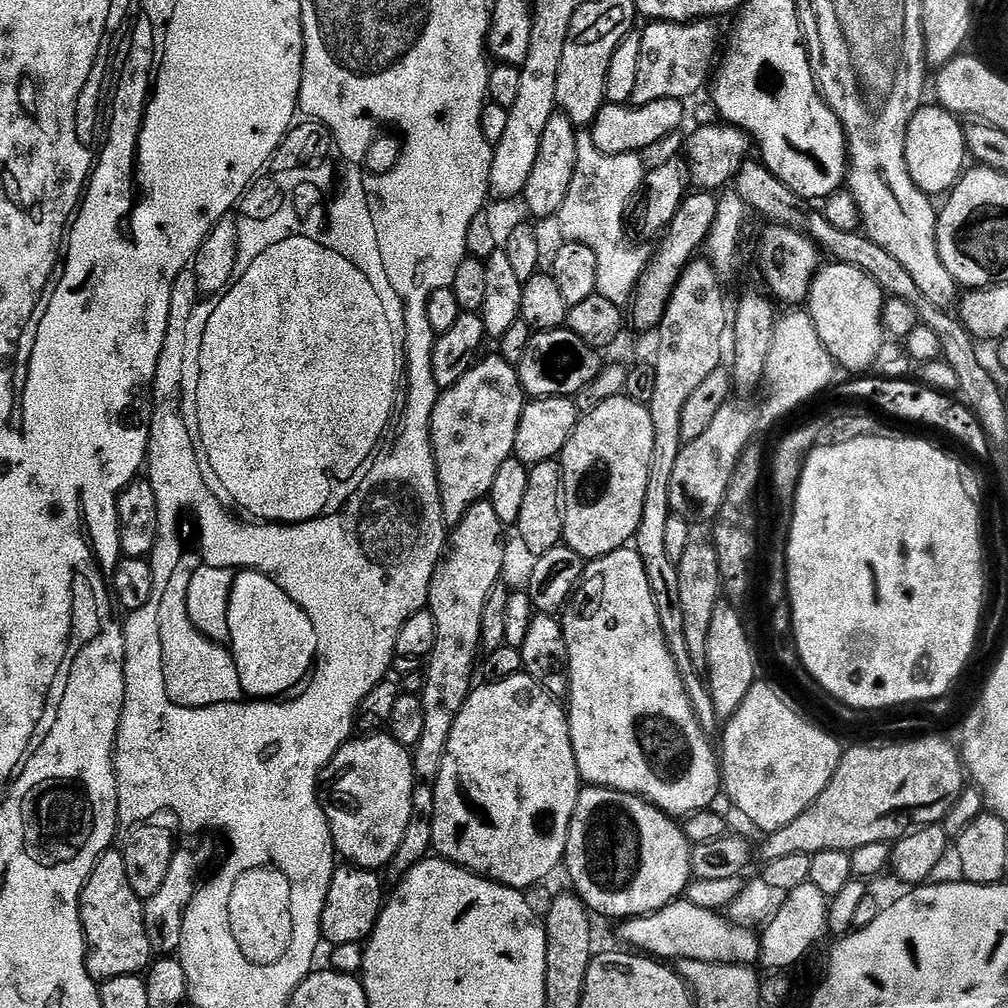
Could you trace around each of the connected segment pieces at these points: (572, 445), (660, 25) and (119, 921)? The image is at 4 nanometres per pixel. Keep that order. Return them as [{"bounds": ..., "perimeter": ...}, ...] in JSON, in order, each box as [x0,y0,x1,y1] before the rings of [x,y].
[{"bounds":[558,394,654,561],"perimeter":[[[621,394],[602,402],[594,410],[583,413],[571,438],[566,442],[563,452],[558,457],[560,471],[564,478],[564,538],[563,543],[572,548],[585,561],[605,556],[614,550],[625,547],[635,537],[638,526],[642,522],[642,506],[646,502],[646,482],[650,478],[650,462],[654,458],[654,418],[650,418],[647,404],[639,404],[630,399],[627,394]]]},{"bounds":[631,18,718,104],"perimeter":[[[701,18],[695,22],[652,22],[648,29],[643,29],[644,49],[638,58],[638,82],[634,86],[634,94],[631,103],[649,104],[655,100],[679,100],[687,101],[687,96],[692,96],[704,83],[710,80],[710,73],[718,60],[718,48],[716,52],[716,28],[715,23]]]},{"bounds":[80,850,154,982],"perimeter":[[[109,850],[98,858],[90,878],[80,895],[80,921],[84,931],[84,943],[87,948],[88,972],[97,982],[113,980],[119,976],[134,976],[143,973],[153,963],[154,953],[150,946],[150,938],[146,938],[146,918],[144,917],[144,901],[134,894],[130,886],[130,878],[126,876],[126,862],[123,851]]]}]

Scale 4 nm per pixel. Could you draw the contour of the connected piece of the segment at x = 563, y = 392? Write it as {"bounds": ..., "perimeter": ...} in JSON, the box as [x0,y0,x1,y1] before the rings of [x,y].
{"bounds":[518,330,602,397],"perimeter":[[[567,330],[555,332],[533,332],[526,346],[526,354],[522,354],[518,371],[520,384],[529,397],[571,396],[588,385],[600,373],[602,367],[601,353],[591,348],[578,334]]]}

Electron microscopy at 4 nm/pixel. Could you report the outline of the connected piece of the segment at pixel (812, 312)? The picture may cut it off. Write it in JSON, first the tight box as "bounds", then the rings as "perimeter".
{"bounds":[806,262,886,374],"perimeter":[[[828,262],[817,271],[816,277],[812,280],[812,289],[808,292],[806,311],[818,330],[818,338],[822,338],[826,350],[841,369],[849,368],[852,374],[860,374],[871,369],[868,367],[875,362],[876,355],[880,352],[882,313],[885,299],[886,293],[883,288],[878,286],[878,282],[874,282],[874,278],[870,278],[854,266]]]}

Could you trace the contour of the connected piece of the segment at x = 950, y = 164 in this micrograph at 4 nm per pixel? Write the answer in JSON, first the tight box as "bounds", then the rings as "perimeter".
{"bounds":[906,106,966,198],"perimeter":[[[922,106],[914,114],[914,118],[908,127],[906,134],[906,166],[910,170],[910,178],[914,178],[914,182],[923,192],[929,196],[936,198],[938,194],[947,194],[956,186],[956,181],[960,179],[965,171],[964,155],[966,149],[964,147],[964,124],[957,117],[953,116],[951,111],[944,106]]]}

